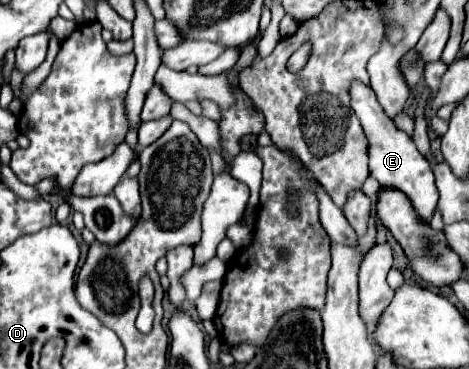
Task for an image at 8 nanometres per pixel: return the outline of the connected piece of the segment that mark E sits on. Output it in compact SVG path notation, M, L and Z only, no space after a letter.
M353 82L351 108L355 110L355 114L363 126L363 132L367 136L367 142L369 142L369 174L373 174L381 186L393 184L397 190L405 192L407 198L413 202L417 214L421 218L425 218L425 222L429 222L431 214L437 206L437 198L439 198L429 162L417 152L413 140L391 122L391 118L379 106L377 96L369 86L365 86L361 82Z

